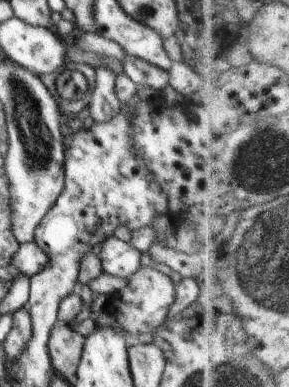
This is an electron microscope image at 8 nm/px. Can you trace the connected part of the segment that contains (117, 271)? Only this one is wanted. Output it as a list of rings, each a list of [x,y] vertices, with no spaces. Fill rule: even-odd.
[[[109,237],[102,244],[99,254],[102,270],[118,276],[119,278],[129,278],[141,268],[141,253],[130,242]]]

